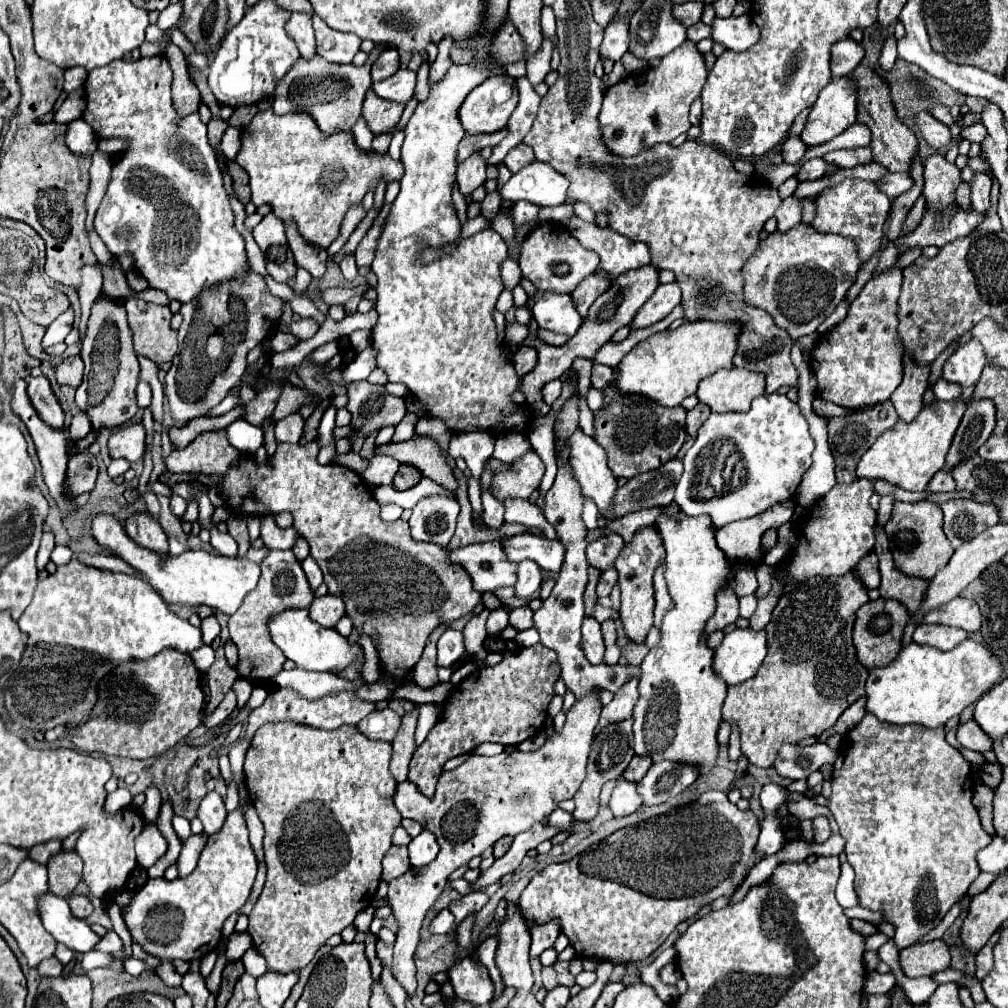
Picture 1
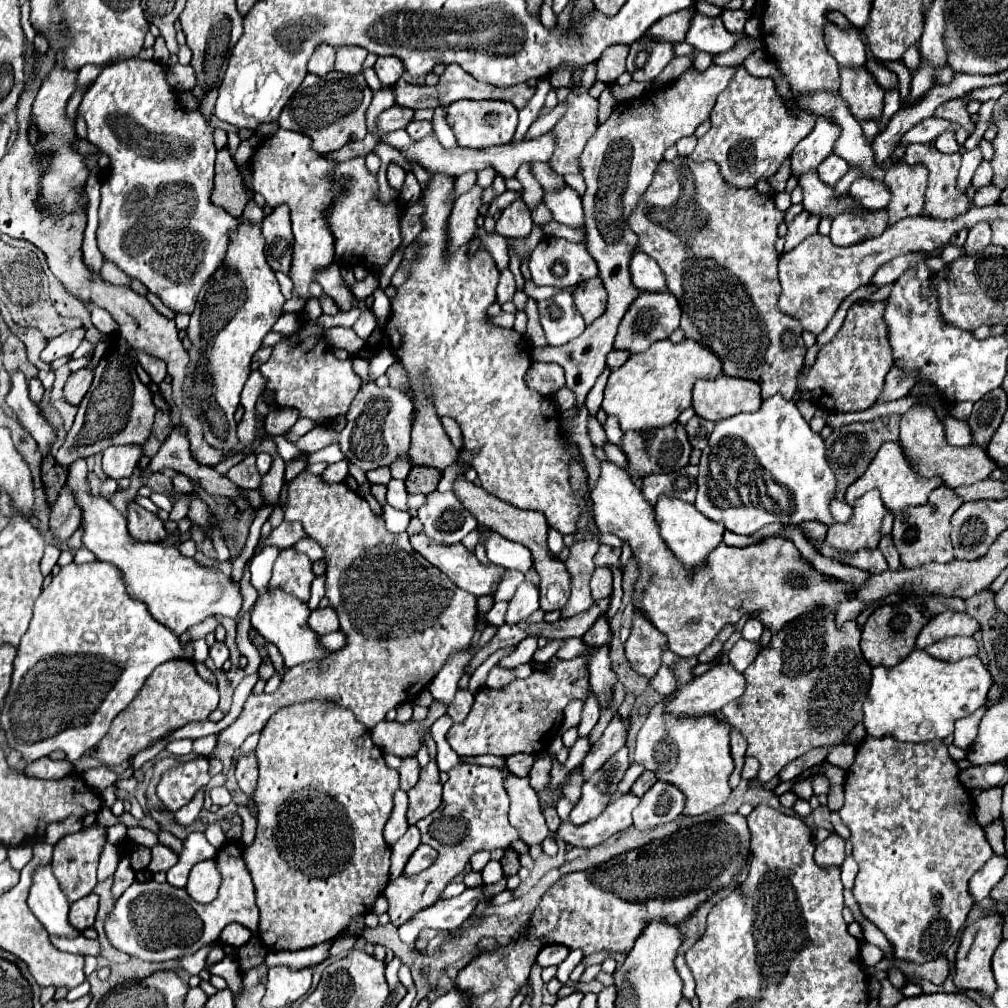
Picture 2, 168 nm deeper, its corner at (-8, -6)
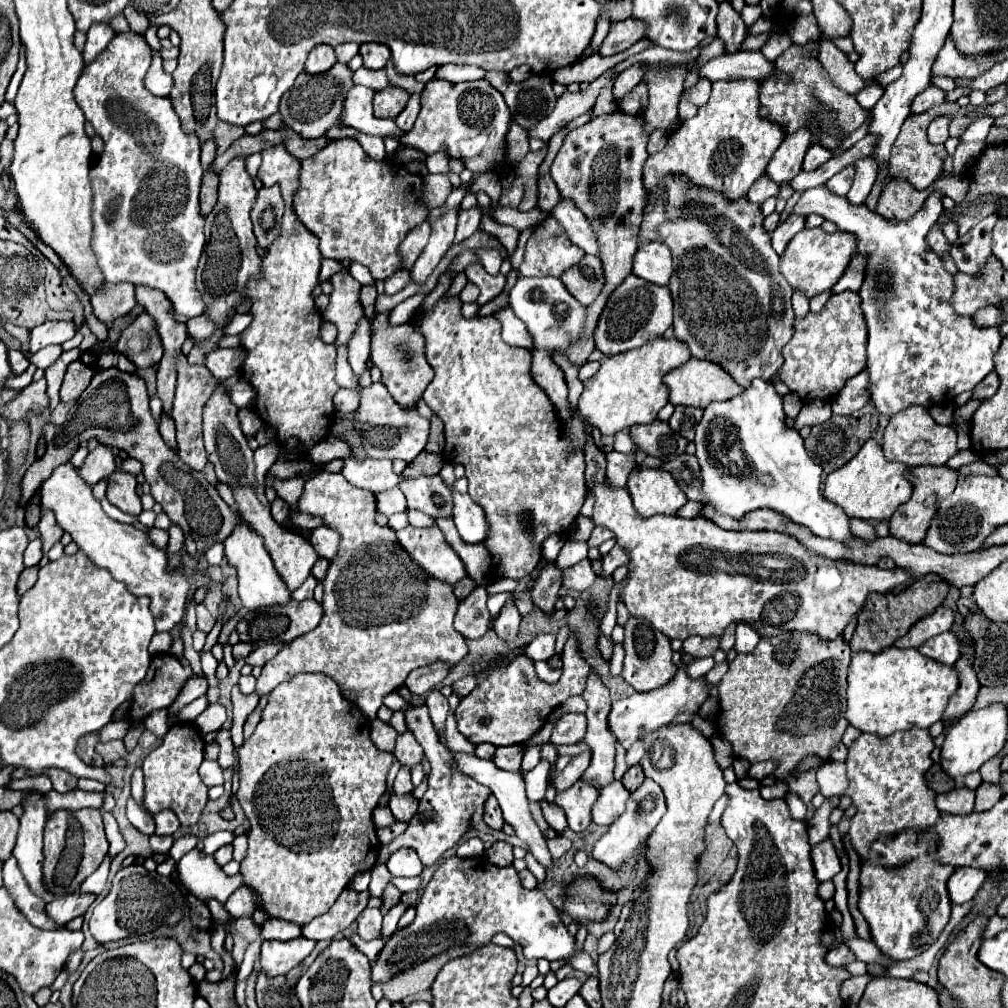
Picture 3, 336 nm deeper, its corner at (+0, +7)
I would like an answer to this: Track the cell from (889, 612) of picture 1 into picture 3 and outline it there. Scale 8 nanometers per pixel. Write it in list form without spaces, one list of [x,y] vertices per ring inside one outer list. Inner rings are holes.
[[[925,574],[923,578],[913,582],[909,588],[905,588],[897,594],[891,594],[891,592],[889,594],[869,594],[869,598],[865,600],[865,606],[859,614],[853,638],[851,638],[851,650],[853,652],[867,650],[867,652],[877,654],[879,650],[893,646],[893,642],[897,638],[905,636],[917,620],[931,614],[937,606],[943,604],[947,590],[949,590],[949,582],[945,578],[941,578],[937,574]]]

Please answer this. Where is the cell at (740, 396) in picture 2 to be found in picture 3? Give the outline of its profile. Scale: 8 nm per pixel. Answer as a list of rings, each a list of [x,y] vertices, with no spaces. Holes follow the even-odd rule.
[[[697,358],[669,372],[663,382],[669,386],[669,402],[675,406],[705,408],[715,400],[731,400],[745,392],[745,388],[737,386],[721,366]]]

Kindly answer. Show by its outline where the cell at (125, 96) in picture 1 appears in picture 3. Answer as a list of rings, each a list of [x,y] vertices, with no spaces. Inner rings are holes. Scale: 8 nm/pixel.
[[[115,34],[109,46],[83,70],[73,90],[79,108],[104,142],[103,154],[89,174],[93,188],[91,248],[107,282],[127,280],[135,286],[143,284],[157,288],[167,294],[177,314],[193,318],[203,314],[203,300],[195,288],[195,266],[205,246],[203,226],[207,218],[201,214],[197,194],[203,176],[199,160],[201,142],[195,134],[185,134],[181,130],[181,120],[177,118],[169,98],[153,96],[143,86],[149,66],[151,50],[141,34]]]

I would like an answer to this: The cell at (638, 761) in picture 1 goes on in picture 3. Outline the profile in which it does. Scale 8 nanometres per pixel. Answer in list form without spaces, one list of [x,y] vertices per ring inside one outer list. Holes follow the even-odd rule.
[[[637,764],[637,766],[631,766],[631,768],[623,774],[623,778],[621,778],[623,786],[625,786],[629,792],[637,790],[643,780],[645,780],[645,776],[643,776],[643,768],[641,768],[639,764]]]

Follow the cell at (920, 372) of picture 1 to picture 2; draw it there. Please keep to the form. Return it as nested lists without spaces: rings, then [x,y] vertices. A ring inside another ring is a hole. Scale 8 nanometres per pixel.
[[[915,405],[911,411],[901,415],[901,433],[899,433],[899,445],[913,467],[913,471],[921,477],[941,477],[943,483],[951,489],[975,483],[979,479],[987,479],[993,471],[993,461],[989,455],[985,455],[985,449],[977,445],[969,447],[951,447],[945,441],[945,429],[943,423],[937,419],[935,411],[929,405]]]

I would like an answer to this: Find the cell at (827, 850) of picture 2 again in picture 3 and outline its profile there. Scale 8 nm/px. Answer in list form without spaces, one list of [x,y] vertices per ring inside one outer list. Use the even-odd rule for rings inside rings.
[[[827,836],[823,842],[811,848],[811,860],[813,860],[813,868],[819,882],[833,880],[833,876],[841,872],[841,862],[831,836]]]

